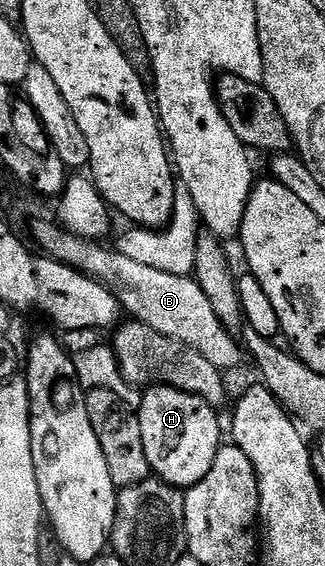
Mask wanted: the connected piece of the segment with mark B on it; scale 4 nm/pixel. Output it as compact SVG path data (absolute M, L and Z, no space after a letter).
M145 266L133 268L133 272L125 272L125 276L129 276L129 284L120 286L120 295L127 304L133 304L134 310L138 312L136 315L143 318L150 328L191 345L194 351L220 370L240 366L241 348L233 337L236 335L216 316L211 298L204 293L192 275L172 276Z

